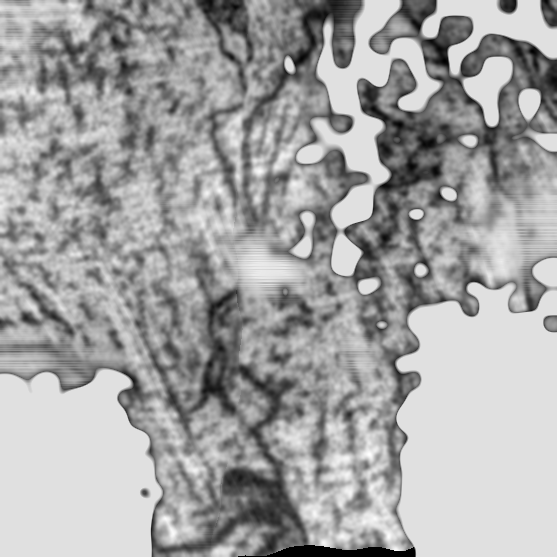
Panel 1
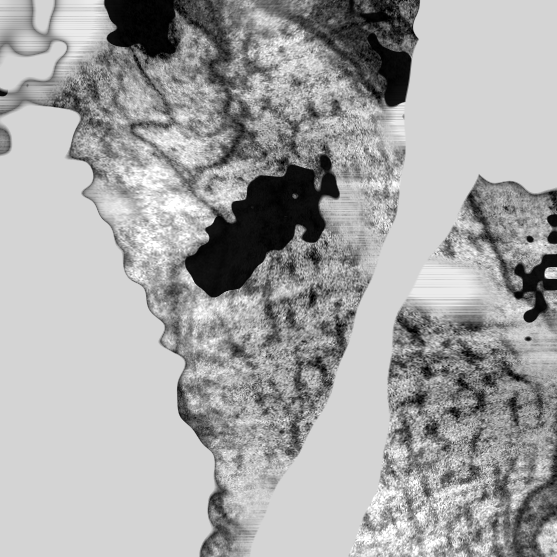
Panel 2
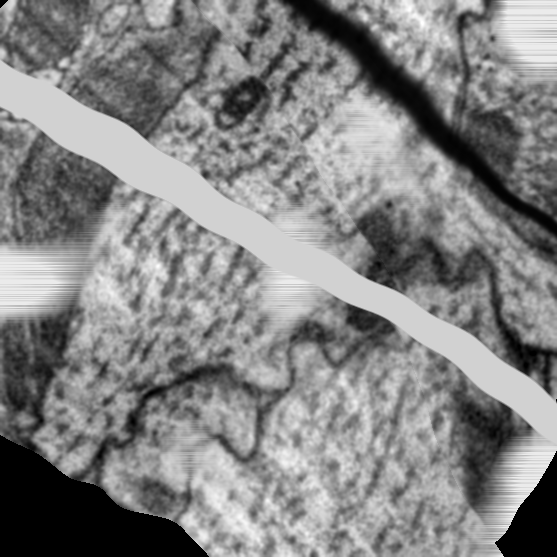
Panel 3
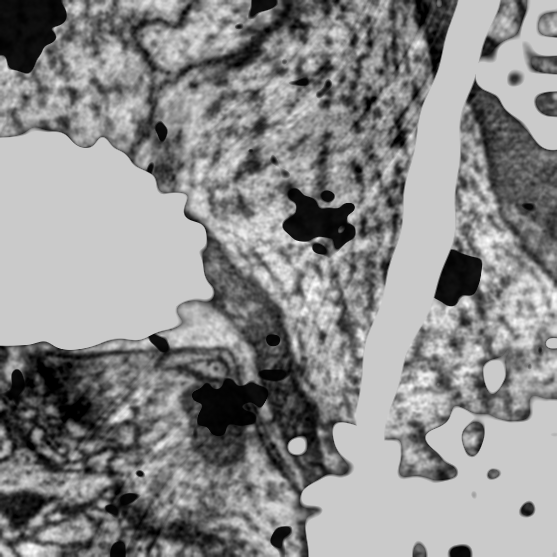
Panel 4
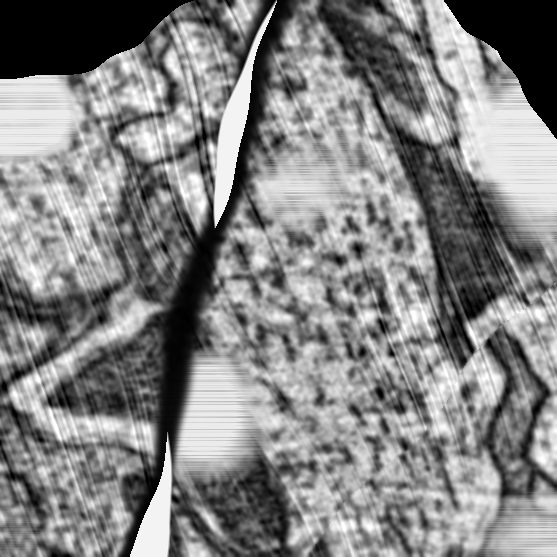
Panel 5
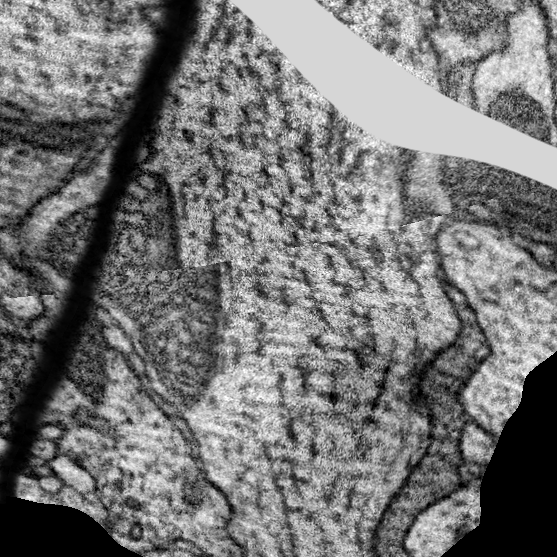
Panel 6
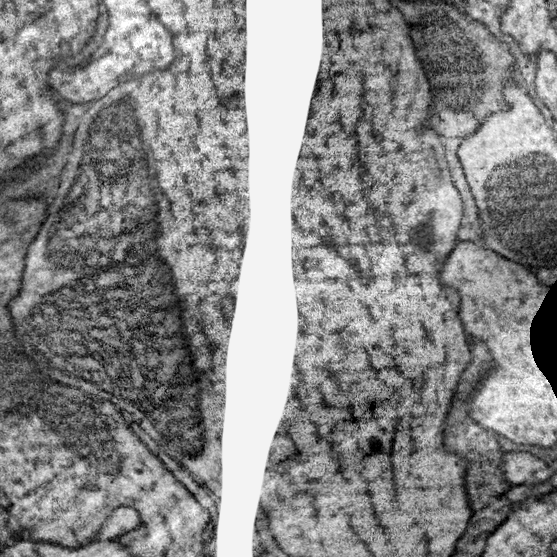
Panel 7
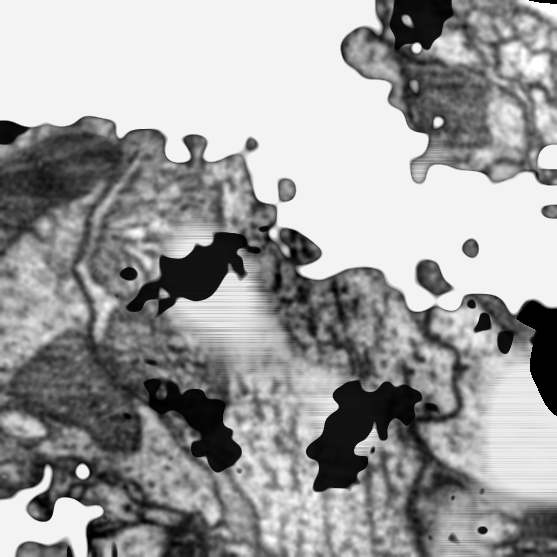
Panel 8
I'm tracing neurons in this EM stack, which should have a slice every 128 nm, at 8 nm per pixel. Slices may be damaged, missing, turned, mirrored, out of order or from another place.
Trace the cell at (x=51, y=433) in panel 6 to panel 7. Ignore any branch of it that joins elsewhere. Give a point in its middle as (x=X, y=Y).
(x=126, y=518)

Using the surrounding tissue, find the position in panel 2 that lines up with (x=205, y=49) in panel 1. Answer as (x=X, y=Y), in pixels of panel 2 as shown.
(x=118, y=70)

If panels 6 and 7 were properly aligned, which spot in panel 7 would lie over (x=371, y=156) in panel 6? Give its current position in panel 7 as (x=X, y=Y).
(x=416, y=173)

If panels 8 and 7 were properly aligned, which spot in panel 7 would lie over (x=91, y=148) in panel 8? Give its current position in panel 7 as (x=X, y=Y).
(x=39, y=132)

